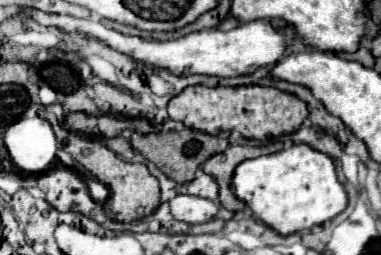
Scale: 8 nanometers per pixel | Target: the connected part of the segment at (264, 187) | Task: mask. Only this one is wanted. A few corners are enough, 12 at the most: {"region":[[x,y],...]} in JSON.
{"region":[[305,143],[239,163],[233,193],[279,235],[347,207]]}

